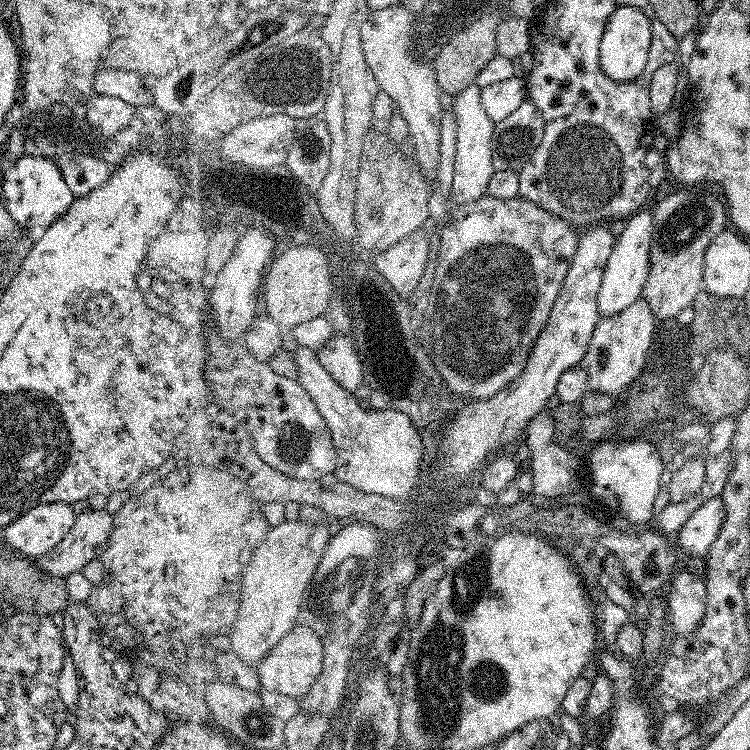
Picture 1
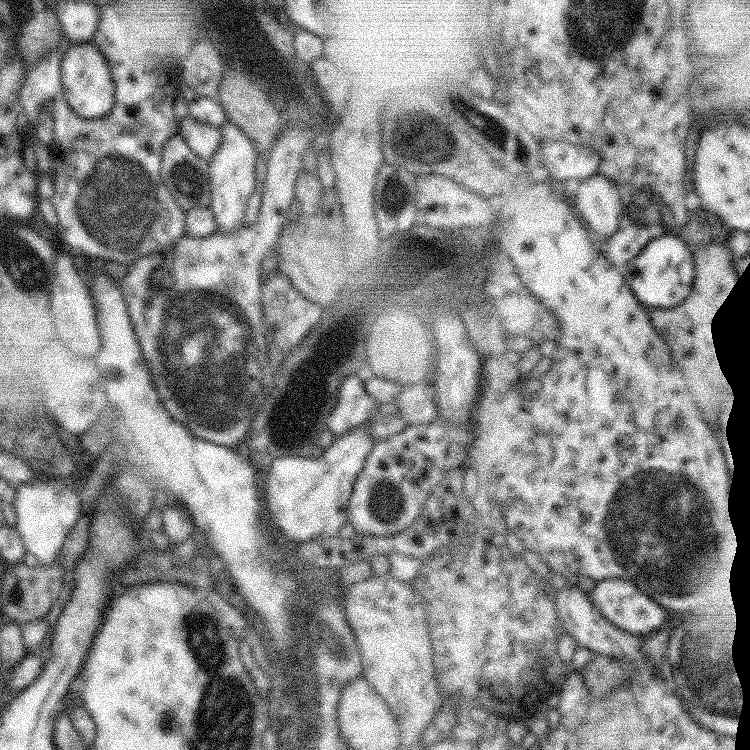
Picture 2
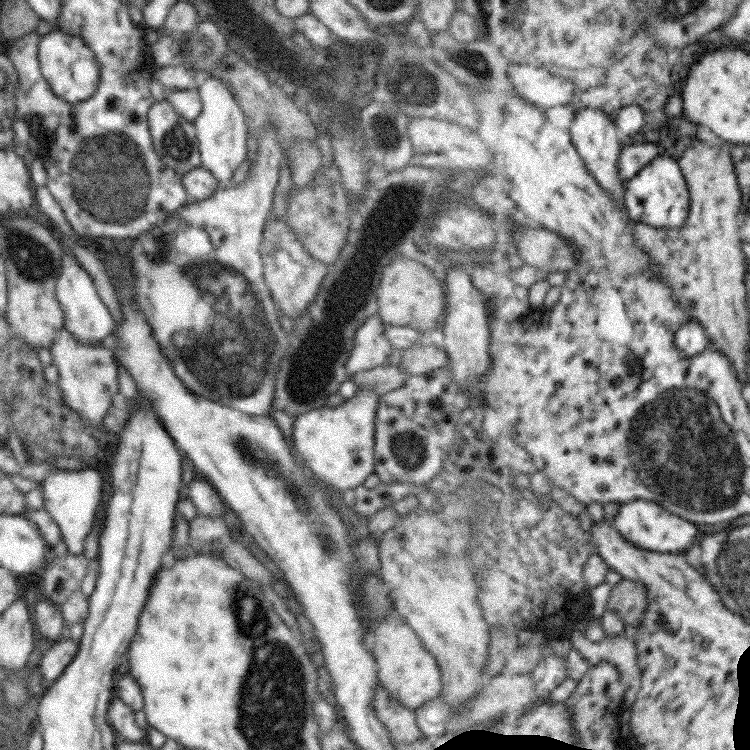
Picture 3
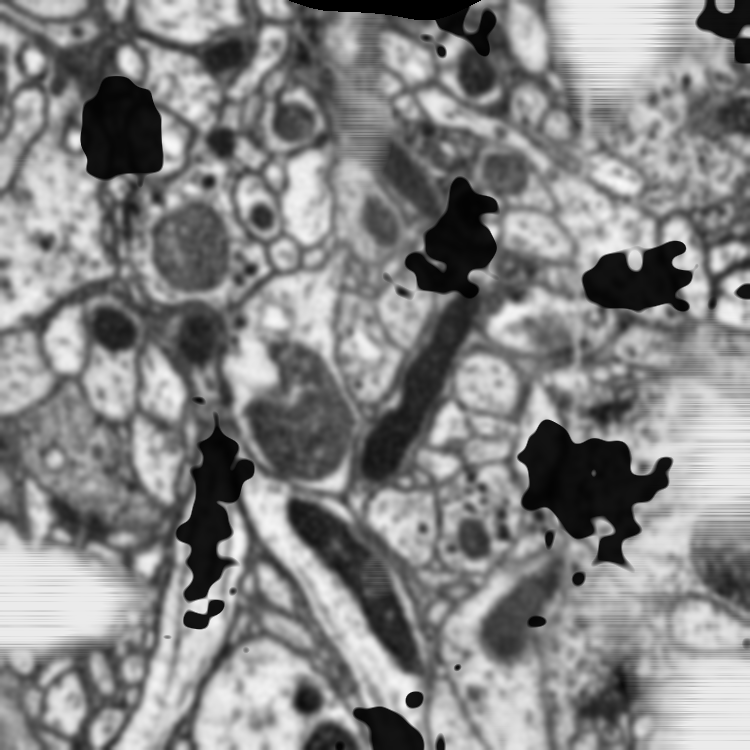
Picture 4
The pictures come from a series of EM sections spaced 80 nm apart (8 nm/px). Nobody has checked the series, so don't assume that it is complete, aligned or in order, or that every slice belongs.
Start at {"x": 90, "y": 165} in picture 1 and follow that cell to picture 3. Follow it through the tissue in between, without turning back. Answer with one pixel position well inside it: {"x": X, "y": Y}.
{"x": 634, "y": 155}

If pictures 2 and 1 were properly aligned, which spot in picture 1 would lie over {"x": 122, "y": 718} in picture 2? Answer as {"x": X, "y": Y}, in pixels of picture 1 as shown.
{"x": 538, "y": 682}

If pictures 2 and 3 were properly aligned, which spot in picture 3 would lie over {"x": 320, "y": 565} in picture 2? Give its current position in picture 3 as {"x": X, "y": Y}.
{"x": 349, "y": 516}

